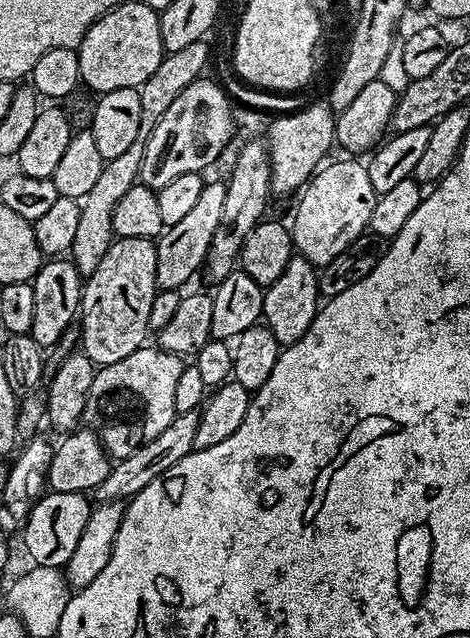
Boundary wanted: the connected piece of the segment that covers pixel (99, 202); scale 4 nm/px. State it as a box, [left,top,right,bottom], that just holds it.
[70,40,208,276]

